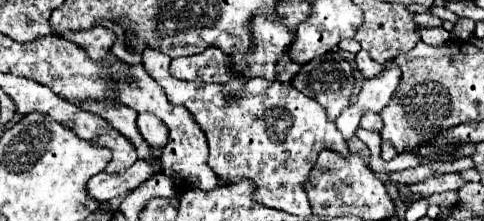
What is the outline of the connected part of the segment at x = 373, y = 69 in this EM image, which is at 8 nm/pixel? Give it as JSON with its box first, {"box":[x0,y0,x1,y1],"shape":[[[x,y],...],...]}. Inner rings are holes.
{"box":[356,50,392,78],"shape":[[[360,50],[360,52],[356,54],[356,64],[358,64],[358,70],[362,72],[362,76],[364,76],[364,78],[372,78],[372,76],[380,74],[386,66],[390,66],[390,64],[392,64],[392,60],[384,62],[384,64],[378,64],[378,62],[374,62],[374,60],[364,52],[364,50]]]}

